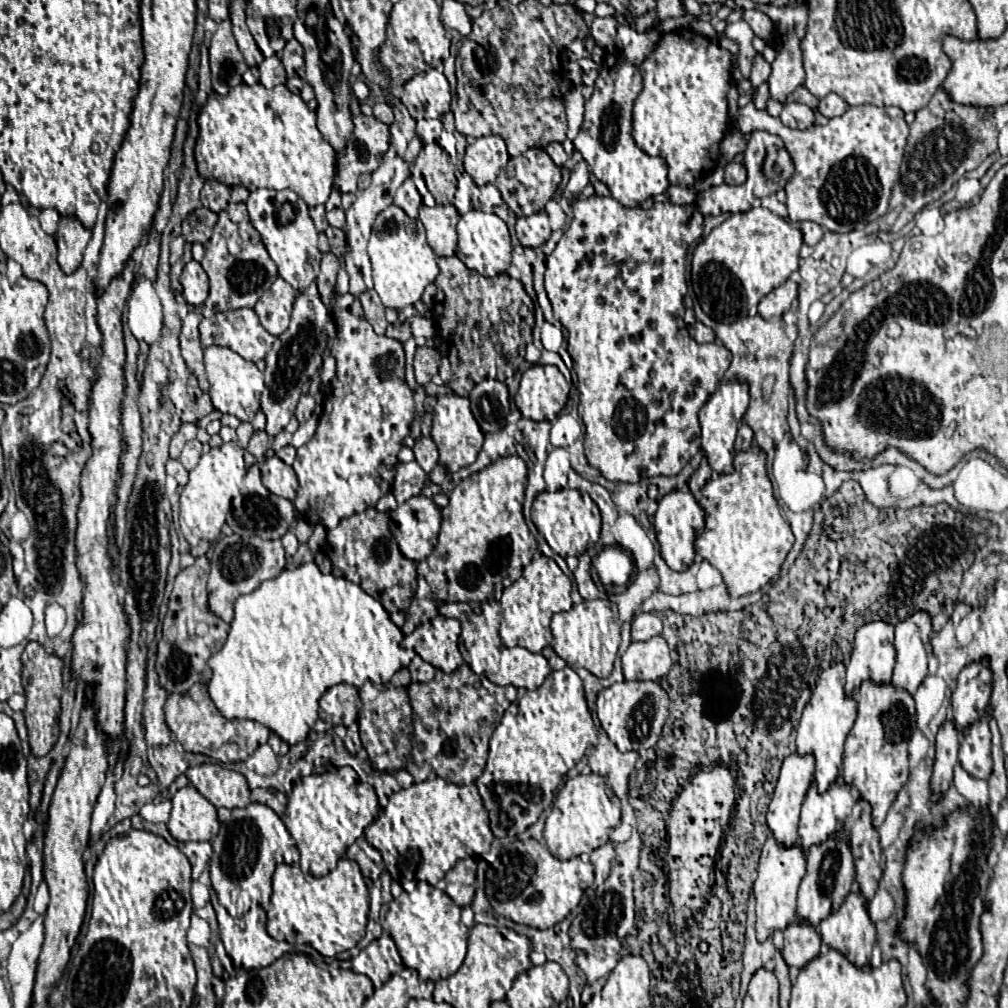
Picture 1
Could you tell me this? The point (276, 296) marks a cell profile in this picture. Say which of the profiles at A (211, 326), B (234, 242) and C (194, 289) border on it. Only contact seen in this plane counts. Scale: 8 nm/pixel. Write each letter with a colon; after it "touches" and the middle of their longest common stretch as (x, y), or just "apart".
A: touches (261, 323)
B: touches (265, 291)
C: apart

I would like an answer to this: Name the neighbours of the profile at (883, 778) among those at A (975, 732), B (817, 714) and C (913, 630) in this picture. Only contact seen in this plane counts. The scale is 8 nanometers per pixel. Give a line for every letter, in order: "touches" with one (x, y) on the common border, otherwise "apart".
A: apart
B: touches (846, 737)
C: touches (901, 689)

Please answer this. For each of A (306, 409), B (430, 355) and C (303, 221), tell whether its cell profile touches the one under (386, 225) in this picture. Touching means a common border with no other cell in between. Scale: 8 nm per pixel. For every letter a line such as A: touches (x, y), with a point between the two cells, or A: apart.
A: apart
B: apart
C: apart

